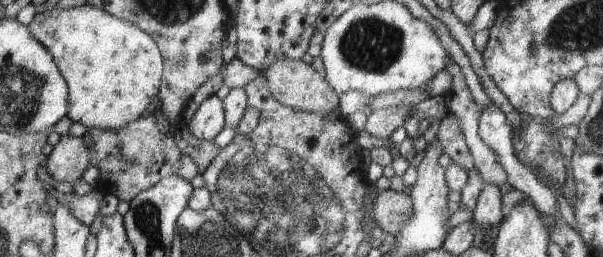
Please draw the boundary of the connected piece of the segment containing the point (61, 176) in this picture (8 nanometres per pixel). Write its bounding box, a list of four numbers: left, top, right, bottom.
[45,136,91,182]

